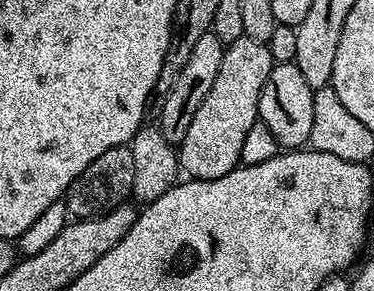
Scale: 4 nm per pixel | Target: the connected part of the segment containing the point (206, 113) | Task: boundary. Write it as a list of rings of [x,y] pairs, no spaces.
[[[241,36],[236,42],[225,45],[216,82],[212,82],[212,90],[208,90],[208,95],[204,97],[204,102],[200,102],[192,123],[188,125],[188,134],[184,134],[182,143],[176,148],[179,169],[189,179],[224,178],[224,174],[239,167],[244,137],[254,124],[259,123],[260,94],[274,65],[268,44]]]

